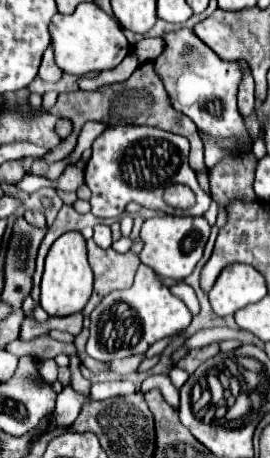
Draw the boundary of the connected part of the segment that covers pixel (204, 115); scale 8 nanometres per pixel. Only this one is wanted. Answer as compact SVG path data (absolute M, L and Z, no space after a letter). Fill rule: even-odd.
M183 28L183 30L177 30L177 32L169 32L169 34L163 34L163 40L165 40L165 50L163 54L155 60L155 70L157 74L161 76L167 92L169 92L169 98L171 102L175 104L175 110L183 112L185 116L189 116L195 126L209 136L209 140L205 142L205 166L207 168L213 168L217 166L217 162L229 158L229 156L241 156L245 152L251 150L251 136L245 128L245 122L243 122L243 116L237 112L237 86L241 82L241 70L239 70L239 64L237 62L225 62L221 60L207 44L203 44L191 30ZM227 138L235 138L237 144L233 148L223 148L219 146L217 140L227 140Z

